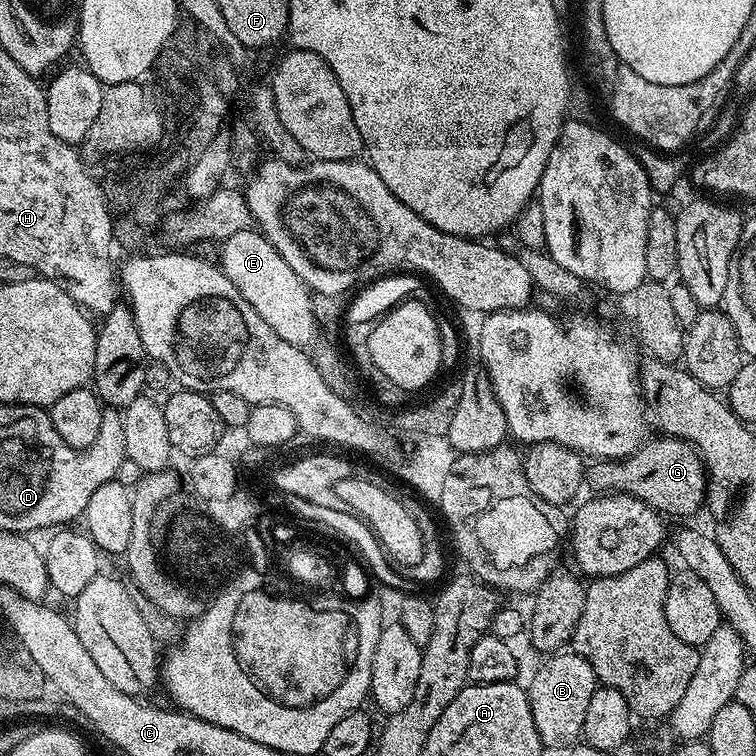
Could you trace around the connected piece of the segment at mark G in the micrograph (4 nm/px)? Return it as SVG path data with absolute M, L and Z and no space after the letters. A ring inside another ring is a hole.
M665 435L663 439L645 439L639 450L624 460L593 463L586 472L587 483L592 483L600 494L624 492L637 497L669 517L696 513L703 507L707 497L707 472L701 454L695 445L676 436Z

